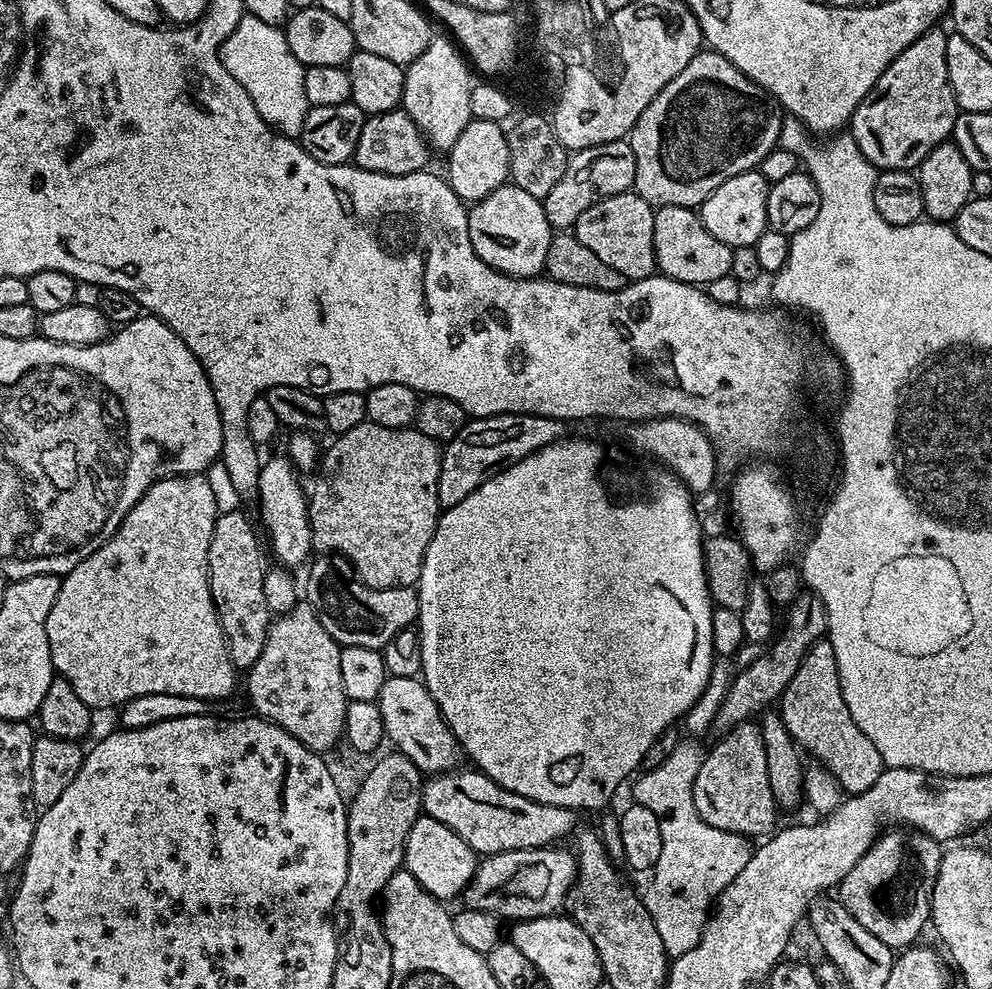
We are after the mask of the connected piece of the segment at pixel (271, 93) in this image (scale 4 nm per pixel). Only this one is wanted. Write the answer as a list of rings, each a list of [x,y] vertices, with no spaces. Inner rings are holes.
[[[246,14],[220,43],[220,61],[230,70],[230,78],[250,94],[254,110],[262,114],[269,128],[283,136],[299,137],[310,107],[304,81],[306,66],[294,58],[283,27]]]

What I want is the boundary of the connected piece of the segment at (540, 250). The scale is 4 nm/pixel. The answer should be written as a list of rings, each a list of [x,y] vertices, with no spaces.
[[[505,182],[498,190],[486,194],[486,198],[475,201],[468,208],[468,229],[470,246],[474,246],[478,258],[495,272],[523,280],[539,277],[544,272],[546,250],[550,250],[554,229],[546,218],[543,203],[534,194],[526,194],[522,186]]]

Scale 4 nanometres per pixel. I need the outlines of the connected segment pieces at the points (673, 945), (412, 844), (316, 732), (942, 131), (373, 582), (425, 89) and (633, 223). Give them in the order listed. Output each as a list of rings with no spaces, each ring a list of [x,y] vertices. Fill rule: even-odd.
[[[682,740],[676,744],[674,750],[662,763],[643,771],[641,773],[643,775],[632,788],[633,801],[653,810],[661,827],[661,857],[658,858],[658,862],[650,873],[651,880],[645,892],[642,892],[642,899],[647,912],[655,920],[655,926],[658,927],[663,946],[670,958],[681,956],[697,945],[722,890],[738,876],[739,871],[746,866],[753,853],[752,846],[749,846],[751,843],[740,833],[718,830],[698,814],[697,806],[694,805],[693,788],[694,778],[701,768],[703,757],[702,750],[700,752],[696,745]]]
[[[421,814],[412,821],[410,834],[404,843],[403,867],[423,886],[430,895],[441,902],[449,902],[468,887],[476,873],[478,854],[450,826],[442,826],[434,818]]]
[[[297,602],[289,612],[279,613],[269,623],[266,646],[258,662],[247,669],[251,711],[261,720],[282,726],[311,752],[328,754],[344,736],[349,703],[342,690],[342,645],[318,622],[318,614],[307,602]]]
[[[933,26],[920,35],[874,82],[870,94],[862,98],[862,102],[854,110],[850,121],[850,134],[862,150],[862,154],[878,170],[889,172],[907,172],[919,169],[921,162],[934,150],[934,146],[945,143],[951,137],[954,130],[954,122],[958,115],[954,90],[950,86],[950,74],[946,74],[946,42],[948,36],[940,29],[940,26]]]
[[[365,422],[354,426],[354,430],[346,430],[335,437],[336,440],[323,453],[318,464],[320,477],[316,480],[316,485],[310,488],[308,496],[308,517],[312,527],[312,542],[317,549],[327,550],[332,554],[339,554],[352,563],[356,569],[357,576],[360,577],[366,586],[371,588],[410,588],[420,583],[420,567],[426,554],[426,546],[430,546],[430,538],[434,534],[436,524],[440,520],[442,511],[438,502],[438,474],[440,473],[440,458],[442,448],[437,441],[426,438],[415,426],[407,428],[391,428],[390,426],[378,426],[371,422]]]
[[[451,39],[429,40],[426,50],[404,68],[403,111],[408,113],[424,139],[440,154],[447,154],[458,142],[458,134],[474,119],[470,106],[470,94],[474,76],[469,61]],[[469,72],[469,73],[468,73]]]
[[[629,190],[622,194],[614,194],[586,210],[582,218],[574,226],[574,235],[582,246],[606,262],[606,266],[611,266],[613,270],[618,270],[618,274],[624,276],[625,281],[644,280],[657,271],[656,255],[654,254],[654,209],[651,204],[647,204],[635,190]]]

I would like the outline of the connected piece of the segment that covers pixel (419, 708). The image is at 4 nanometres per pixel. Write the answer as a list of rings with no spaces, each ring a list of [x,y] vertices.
[[[388,676],[384,681],[382,690],[378,697],[378,703],[381,710],[382,722],[384,723],[385,737],[391,742],[391,747],[400,755],[410,758],[414,766],[421,774],[439,774],[442,772],[451,772],[461,767],[460,760],[465,759],[464,750],[461,748],[458,738],[450,730],[448,723],[442,718],[434,698],[430,698],[428,687],[424,685],[417,677],[398,678],[397,676]]]

